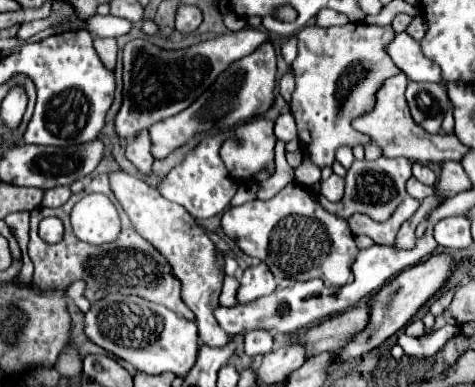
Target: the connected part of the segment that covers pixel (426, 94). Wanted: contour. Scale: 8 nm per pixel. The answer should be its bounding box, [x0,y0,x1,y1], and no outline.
[407,81,449,133]

